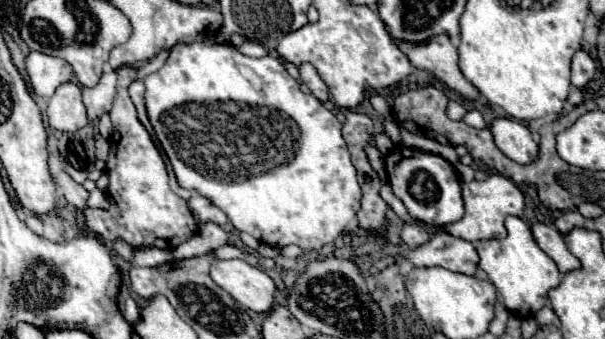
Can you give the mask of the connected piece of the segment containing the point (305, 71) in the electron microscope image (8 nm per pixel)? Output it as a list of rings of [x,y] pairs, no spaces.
[[[301,64],[301,66],[299,66],[299,74],[301,74],[303,84],[311,90],[311,94],[313,94],[319,102],[329,100],[329,90],[327,90],[325,82],[319,78],[317,70],[315,70],[311,64]]]

